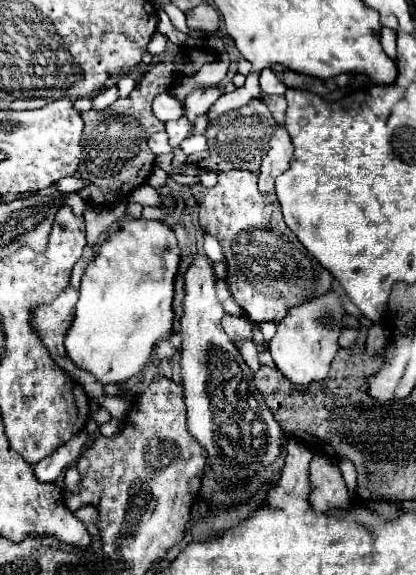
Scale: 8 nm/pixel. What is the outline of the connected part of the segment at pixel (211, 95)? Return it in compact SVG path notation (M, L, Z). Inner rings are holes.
M206 88L206 90L196 90L184 100L184 118L190 120L192 132L194 132L194 122L198 116L204 116L208 108L220 98L220 92L216 88Z

